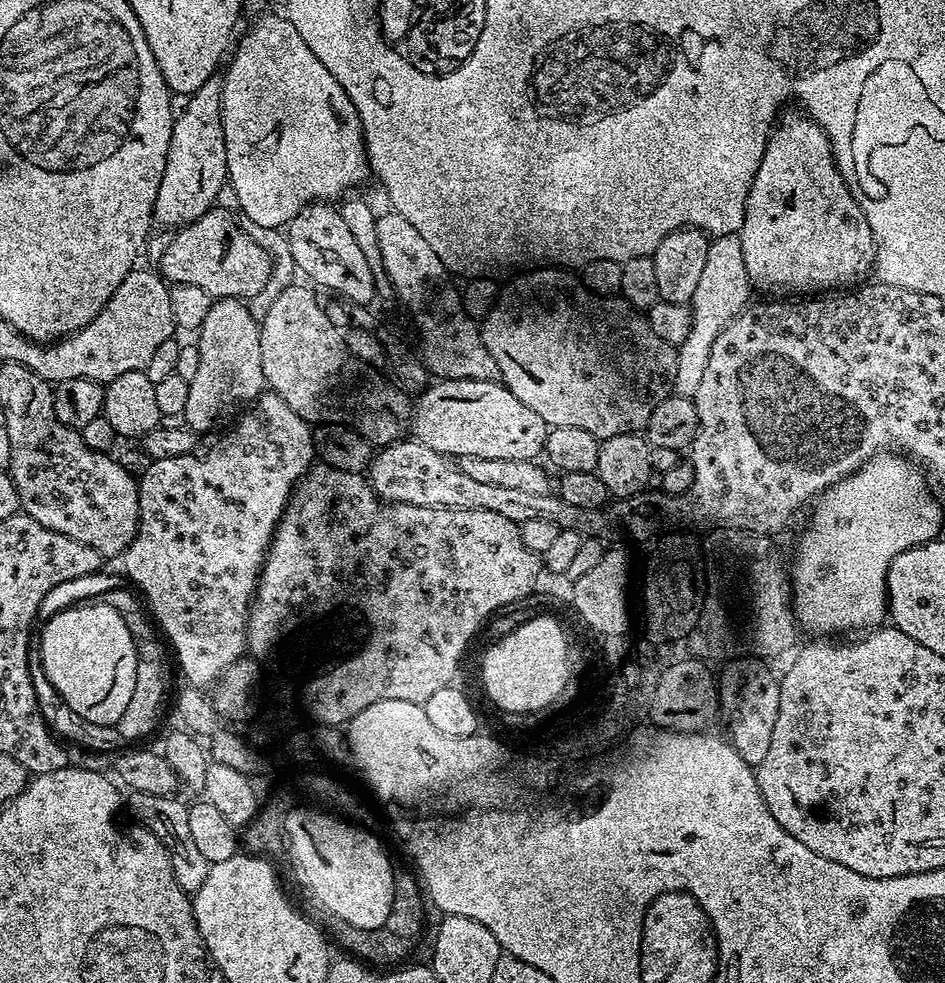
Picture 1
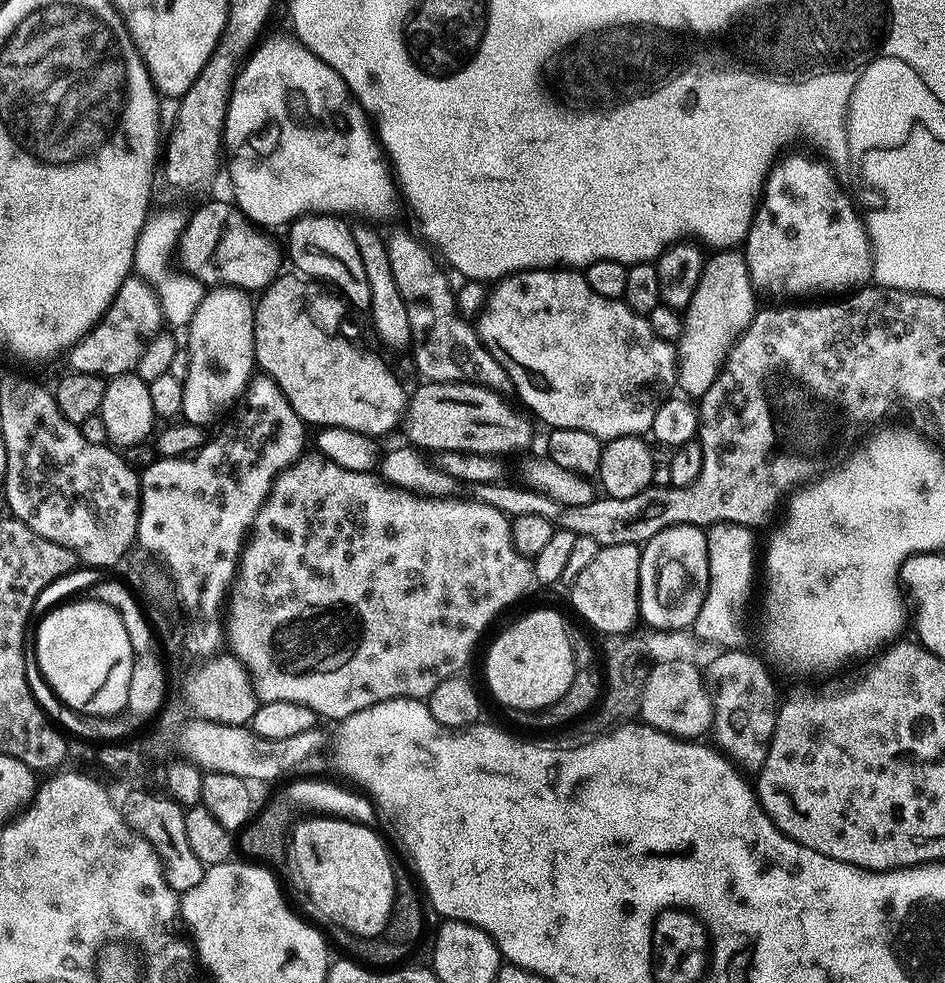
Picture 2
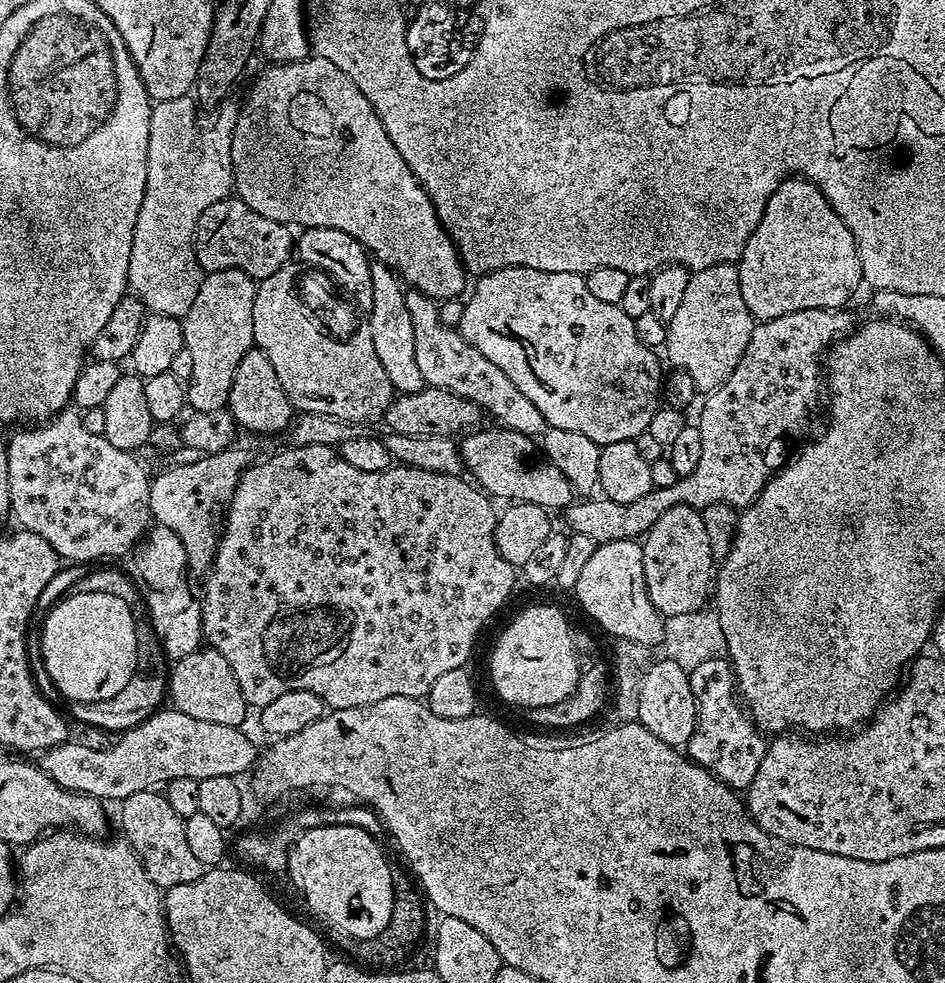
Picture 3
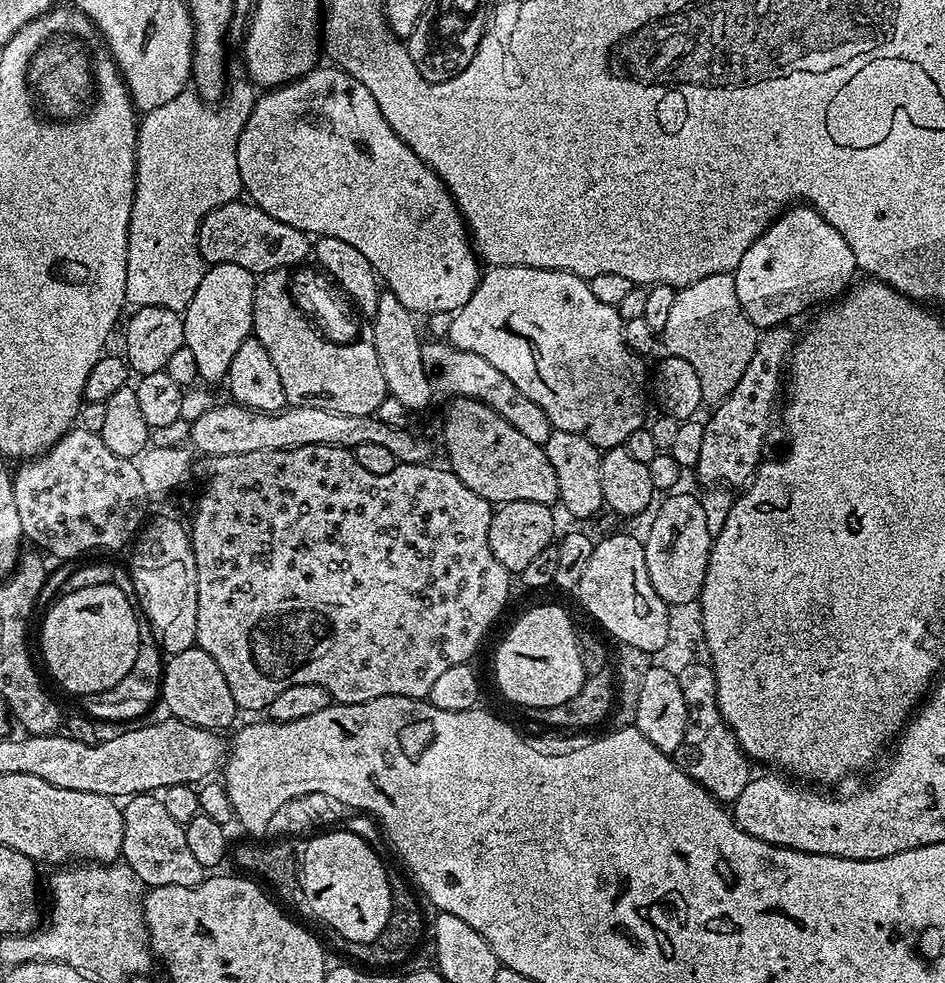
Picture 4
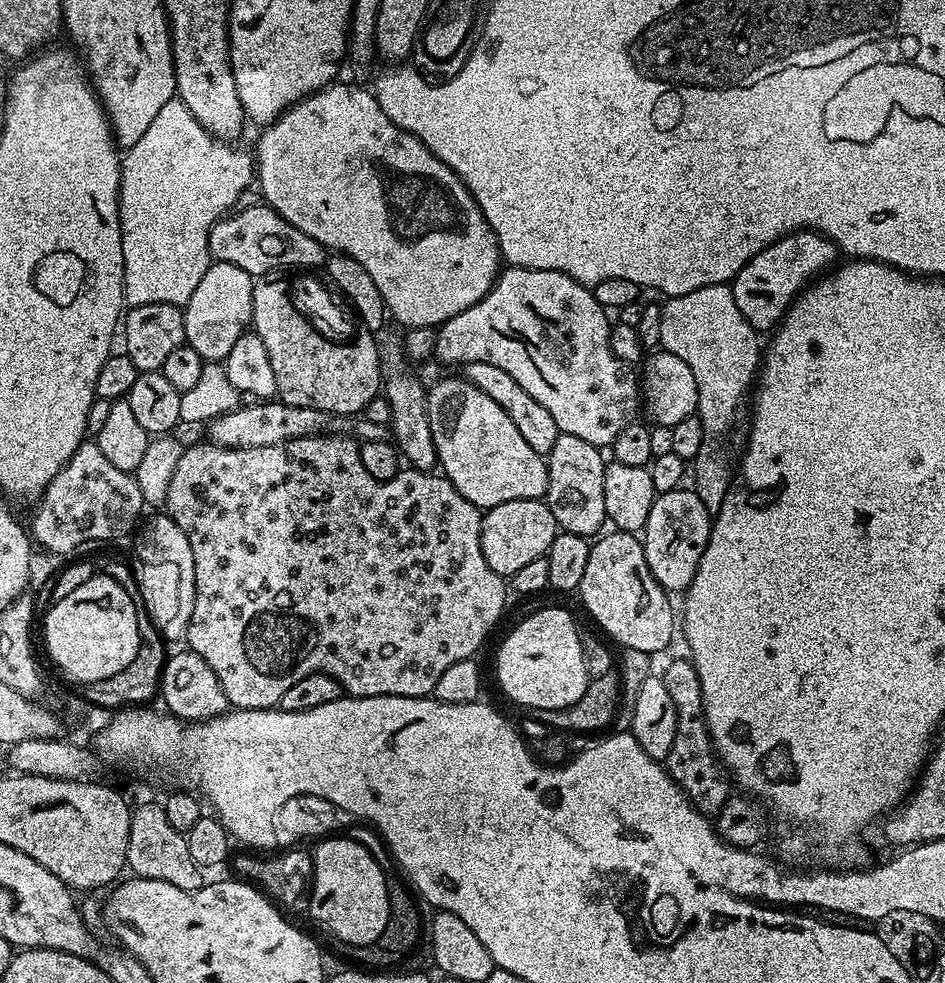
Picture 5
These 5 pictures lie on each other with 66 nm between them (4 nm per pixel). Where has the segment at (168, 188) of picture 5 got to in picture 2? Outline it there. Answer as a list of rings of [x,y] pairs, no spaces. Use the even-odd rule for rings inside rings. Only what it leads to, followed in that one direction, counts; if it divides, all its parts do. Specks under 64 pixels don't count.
[[[153,211],[151,215],[149,215],[148,221],[144,223],[144,229],[140,232],[140,237],[138,238],[138,242],[136,243],[136,253],[134,254],[134,272],[139,279],[145,280],[147,284],[149,284],[152,289],[154,290],[154,294],[158,298],[158,302],[160,303],[160,315],[163,317],[165,321],[168,320],[170,323],[173,324],[174,327],[183,329],[191,320],[194,318],[194,310],[198,310],[198,306],[202,302],[202,298],[204,297],[204,293],[206,291],[205,285],[201,284],[199,280],[195,280],[188,271],[181,270],[179,267],[177,269],[174,265],[172,265],[172,258],[174,262],[174,257],[177,255],[178,252],[178,245],[180,242],[180,236],[184,233],[184,225],[186,223],[186,216],[185,213],[180,212],[156,212]]]

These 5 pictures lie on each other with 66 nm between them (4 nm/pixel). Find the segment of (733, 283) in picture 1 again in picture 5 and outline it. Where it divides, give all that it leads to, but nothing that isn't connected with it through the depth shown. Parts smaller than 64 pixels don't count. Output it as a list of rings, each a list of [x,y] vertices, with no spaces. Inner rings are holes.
[[[727,283],[702,284],[698,290],[673,295],[669,300],[672,301],[663,305],[660,348],[682,358],[682,362],[686,362],[690,370],[694,370],[694,382],[698,382],[696,415],[702,422],[705,437],[709,441],[716,440],[731,430],[732,423],[736,420],[736,411],[739,410],[744,395],[747,392],[749,395],[757,379],[758,369],[762,363],[761,337],[756,329],[750,326],[750,322],[742,318],[742,310],[738,310],[732,289]]]

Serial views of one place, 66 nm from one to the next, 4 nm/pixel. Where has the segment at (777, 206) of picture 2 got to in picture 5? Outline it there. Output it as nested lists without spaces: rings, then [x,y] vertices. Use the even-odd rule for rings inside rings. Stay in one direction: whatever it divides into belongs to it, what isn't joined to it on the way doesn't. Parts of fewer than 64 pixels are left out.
[[[792,230],[778,242],[756,252],[730,280],[734,302],[738,310],[742,310],[742,318],[746,318],[757,333],[775,329],[796,297],[837,263],[836,251],[837,245],[829,237],[821,236],[819,231]]]

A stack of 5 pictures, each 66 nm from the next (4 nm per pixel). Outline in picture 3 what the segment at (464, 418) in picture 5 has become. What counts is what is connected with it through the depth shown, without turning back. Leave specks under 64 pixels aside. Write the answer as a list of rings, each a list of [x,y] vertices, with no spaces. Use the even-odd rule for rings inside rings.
[[[503,426],[491,427],[469,431],[459,441],[467,475],[489,497],[501,496],[504,502],[533,504],[549,510],[567,509],[574,500],[570,482],[564,477],[562,470],[558,470],[558,466],[541,455],[537,441]]]

